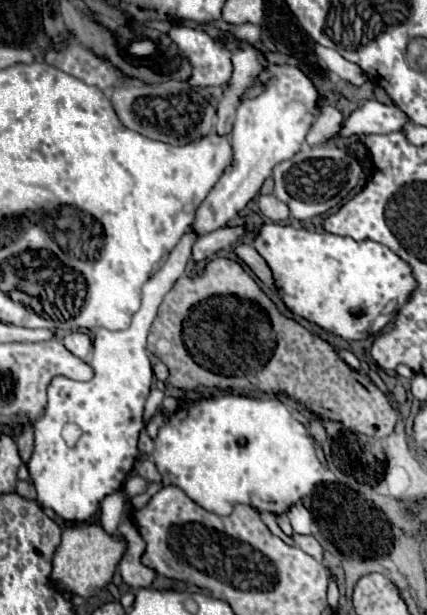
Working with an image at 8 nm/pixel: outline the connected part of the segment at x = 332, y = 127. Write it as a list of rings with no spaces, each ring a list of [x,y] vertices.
[[[323,106],[317,122],[309,130],[307,142],[309,144],[319,144],[319,142],[325,142],[329,136],[335,136],[339,132],[339,122],[341,120],[343,120],[343,112],[341,110],[333,108],[333,106]]]

